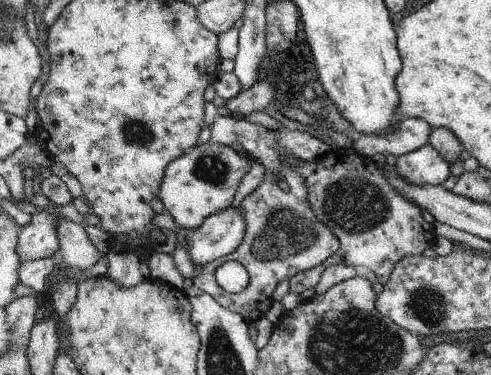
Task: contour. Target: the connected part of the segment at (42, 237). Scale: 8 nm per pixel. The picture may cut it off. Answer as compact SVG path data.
M42 211L32 215L28 224L22 227L18 238L18 255L21 262L38 261L56 257L59 250L57 222L62 218Z

